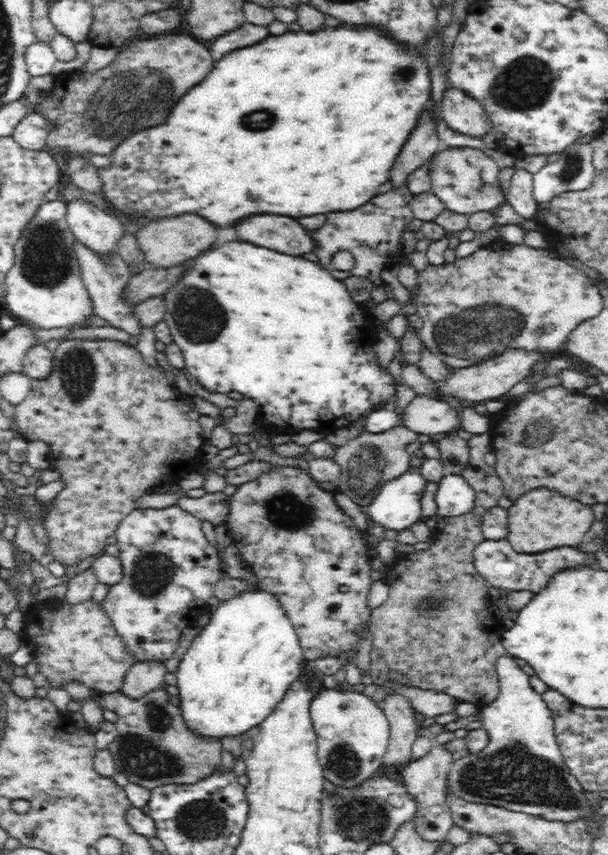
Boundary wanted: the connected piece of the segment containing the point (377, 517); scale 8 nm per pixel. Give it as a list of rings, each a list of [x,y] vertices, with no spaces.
[[[408,469],[402,476],[385,483],[368,505],[366,518],[385,530],[406,530],[424,516],[421,508],[426,479],[419,471]]]

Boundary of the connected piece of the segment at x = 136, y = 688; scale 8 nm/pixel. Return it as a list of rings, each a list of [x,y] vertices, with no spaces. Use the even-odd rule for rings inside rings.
[[[161,662],[135,663],[124,678],[120,692],[138,699],[164,686],[164,676],[167,674],[165,664]]]

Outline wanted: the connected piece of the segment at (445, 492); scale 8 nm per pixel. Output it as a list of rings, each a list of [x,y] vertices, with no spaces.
[[[445,474],[438,482],[436,514],[447,517],[457,517],[474,508],[474,489],[462,475]]]

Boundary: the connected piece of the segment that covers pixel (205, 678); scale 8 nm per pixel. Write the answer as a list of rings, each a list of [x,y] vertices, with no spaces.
[[[255,587],[252,592],[244,590],[238,596],[222,601],[222,604],[216,610],[210,611],[210,622],[192,640],[192,644],[190,644],[188,651],[181,660],[178,671],[175,673],[179,689],[179,708],[182,710],[186,726],[197,735],[209,736],[209,738],[246,737],[248,732],[259,726],[275,710],[275,707],[279,706],[280,701],[291,690],[294,682],[303,679],[304,666],[302,661],[305,660],[304,650],[300,645],[299,635],[296,634],[295,626],[292,624],[291,619],[288,618],[287,610],[284,610],[283,604],[275,594]]]

